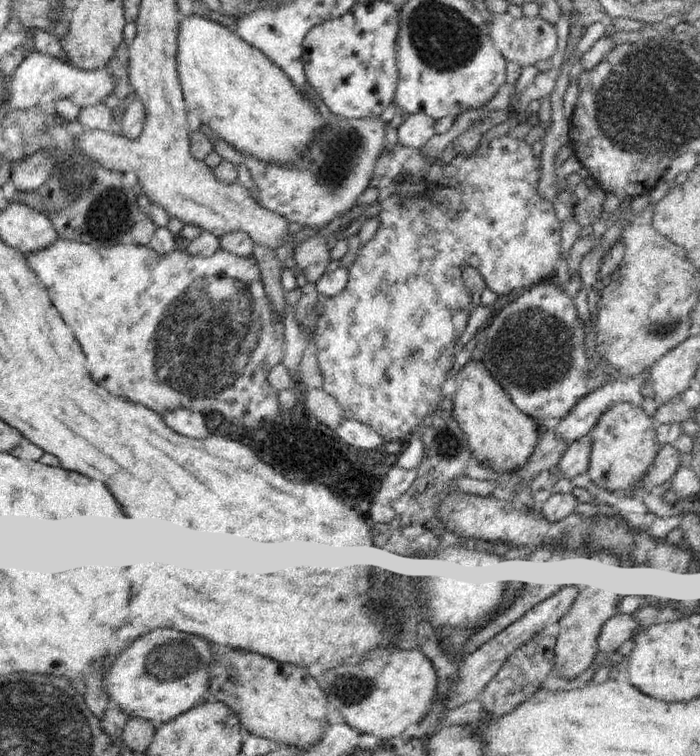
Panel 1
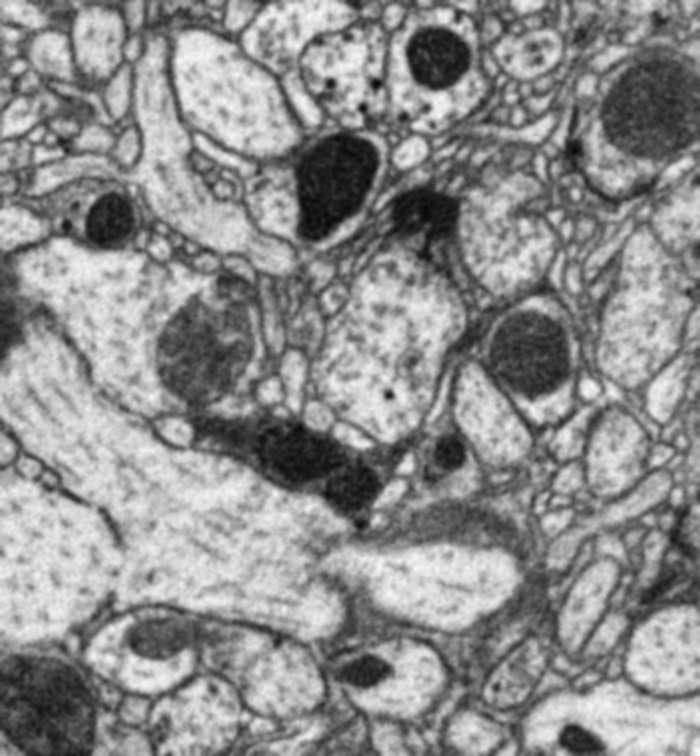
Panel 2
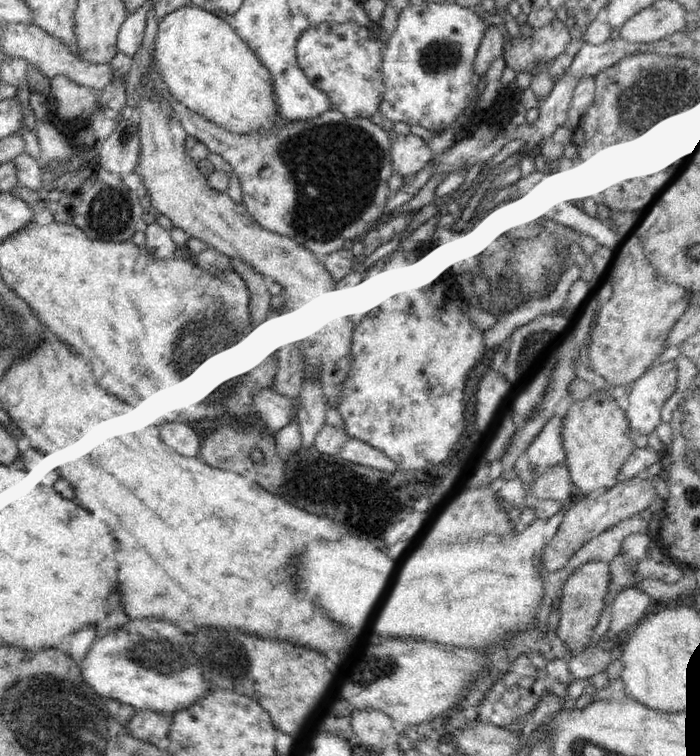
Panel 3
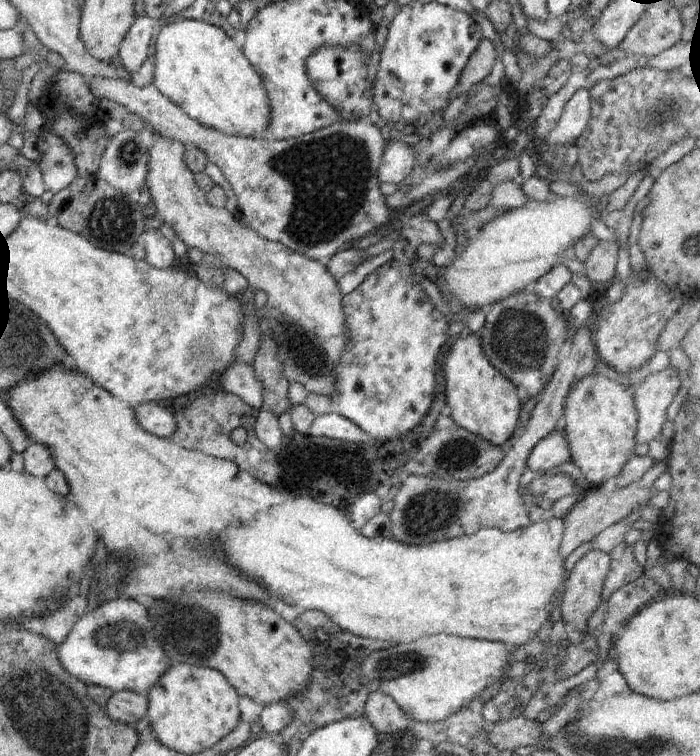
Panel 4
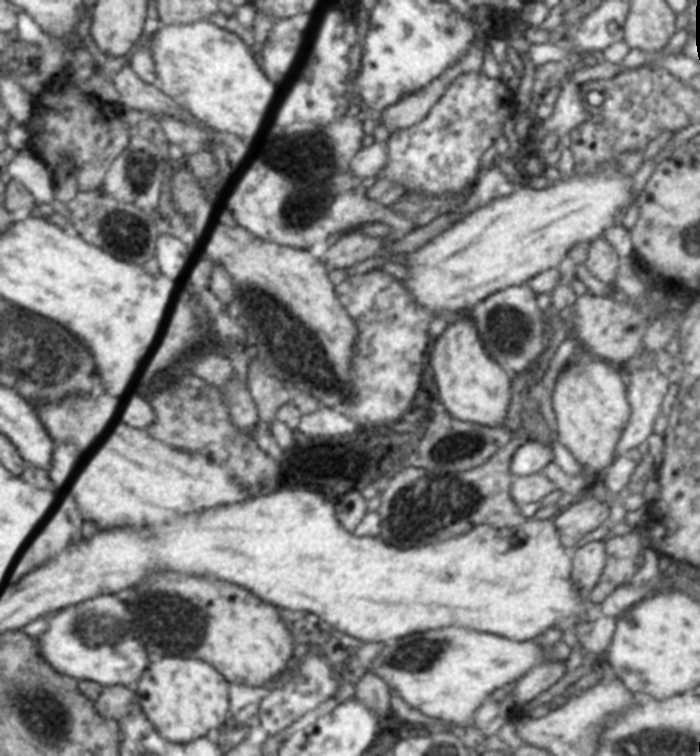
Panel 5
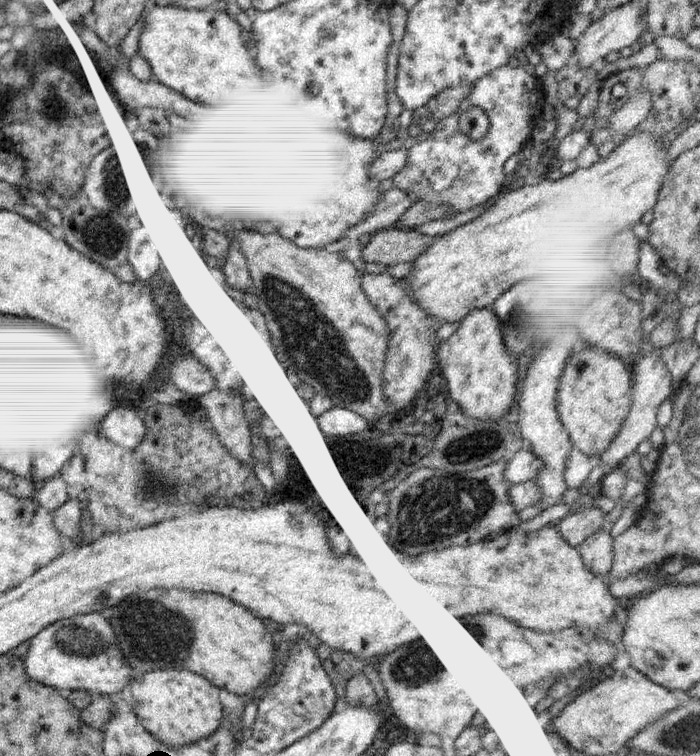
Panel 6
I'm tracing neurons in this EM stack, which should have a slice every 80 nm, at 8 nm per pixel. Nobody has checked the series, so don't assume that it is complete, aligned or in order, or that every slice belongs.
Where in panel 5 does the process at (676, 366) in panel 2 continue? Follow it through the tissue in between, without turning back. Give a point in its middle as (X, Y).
(645, 388)

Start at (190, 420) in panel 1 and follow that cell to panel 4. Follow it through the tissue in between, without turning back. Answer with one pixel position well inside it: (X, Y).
(157, 419)

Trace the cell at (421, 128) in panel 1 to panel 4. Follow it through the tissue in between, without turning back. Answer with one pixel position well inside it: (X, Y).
(398, 161)

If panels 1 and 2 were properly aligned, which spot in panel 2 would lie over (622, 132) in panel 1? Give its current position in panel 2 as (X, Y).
(622, 139)

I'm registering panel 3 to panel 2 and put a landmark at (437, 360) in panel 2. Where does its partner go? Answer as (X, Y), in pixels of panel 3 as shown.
(462, 384)

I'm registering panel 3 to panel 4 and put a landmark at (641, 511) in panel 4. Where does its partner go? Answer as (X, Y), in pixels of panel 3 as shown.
(632, 514)

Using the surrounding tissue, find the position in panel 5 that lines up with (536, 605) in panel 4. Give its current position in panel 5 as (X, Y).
(532, 603)

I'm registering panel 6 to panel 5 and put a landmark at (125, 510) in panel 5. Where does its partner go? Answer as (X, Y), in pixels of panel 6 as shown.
(123, 524)

